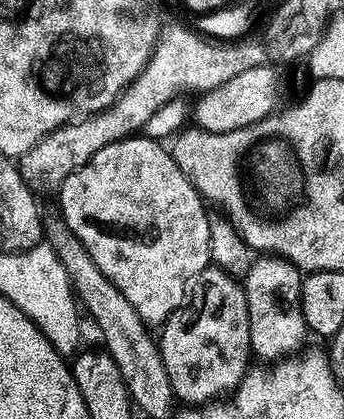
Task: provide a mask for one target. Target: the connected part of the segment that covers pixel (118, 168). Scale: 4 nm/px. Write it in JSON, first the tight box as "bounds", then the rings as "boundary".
{"bounds":[56,137,211,325],"boundary":[[[127,137],[104,145],[104,149],[97,151],[64,181],[56,198],[62,206],[63,221],[88,249],[92,261],[96,261],[96,269],[128,297],[132,309],[136,309],[148,325],[165,323],[174,310],[182,306],[194,278],[211,266],[208,245],[211,216],[206,215],[207,204],[159,140]]]}

